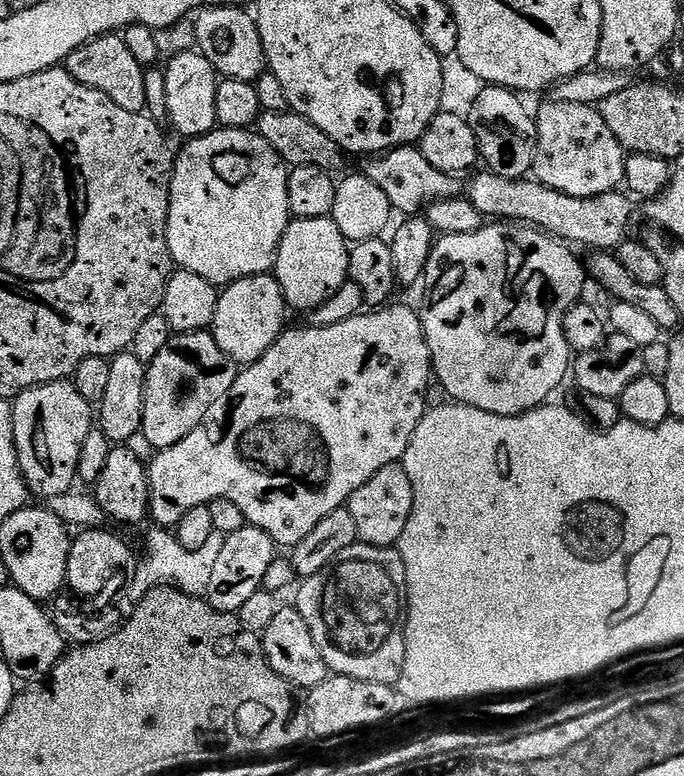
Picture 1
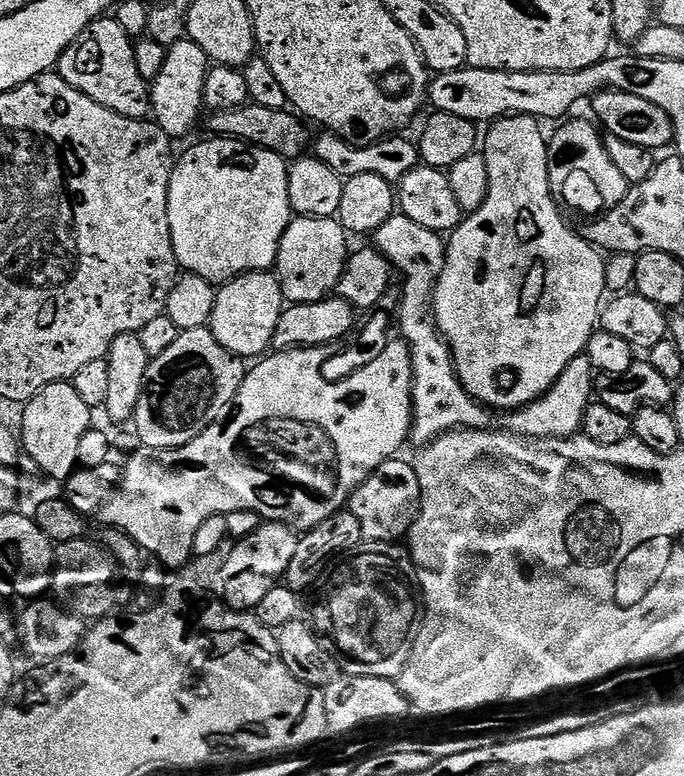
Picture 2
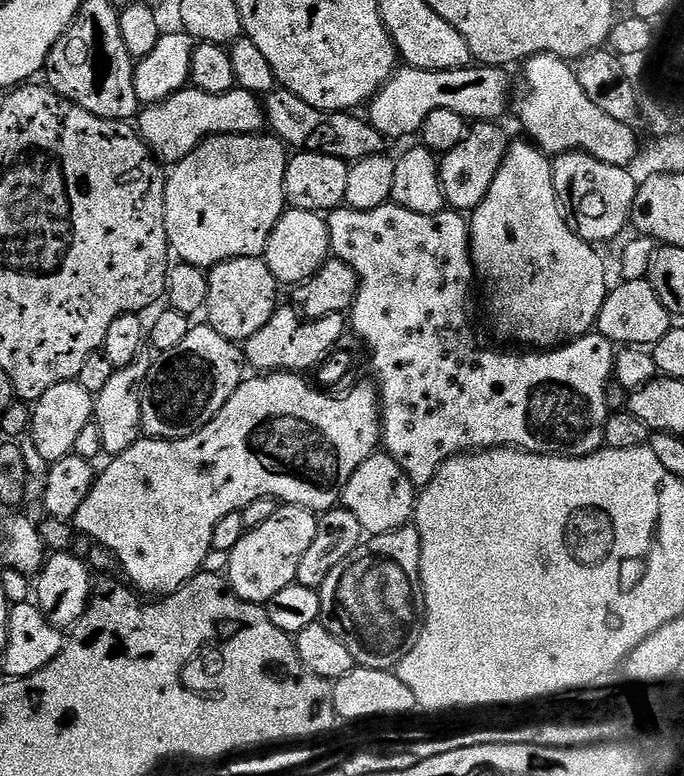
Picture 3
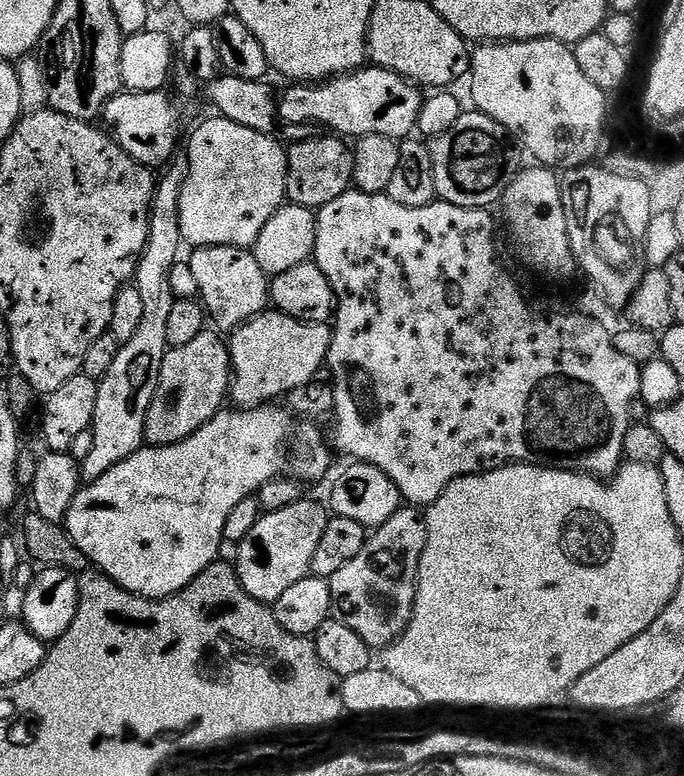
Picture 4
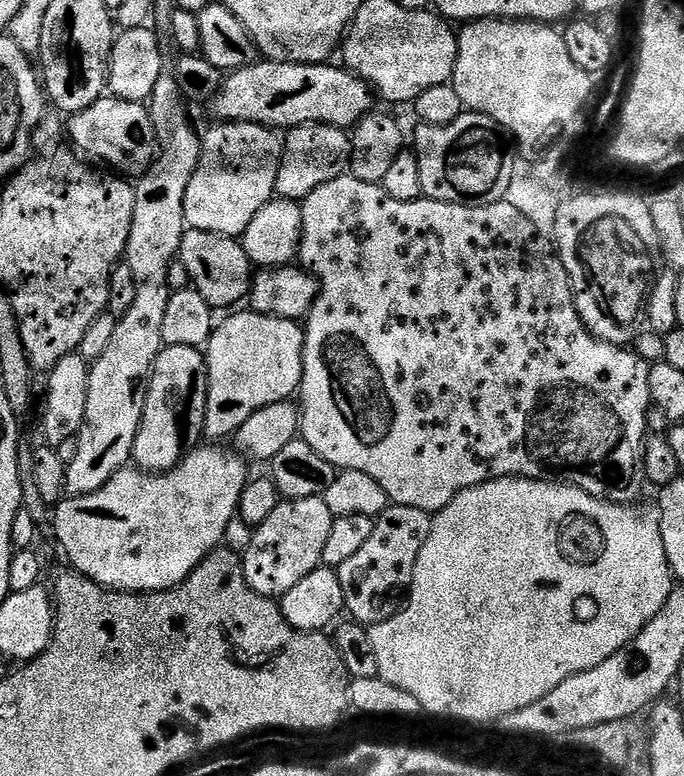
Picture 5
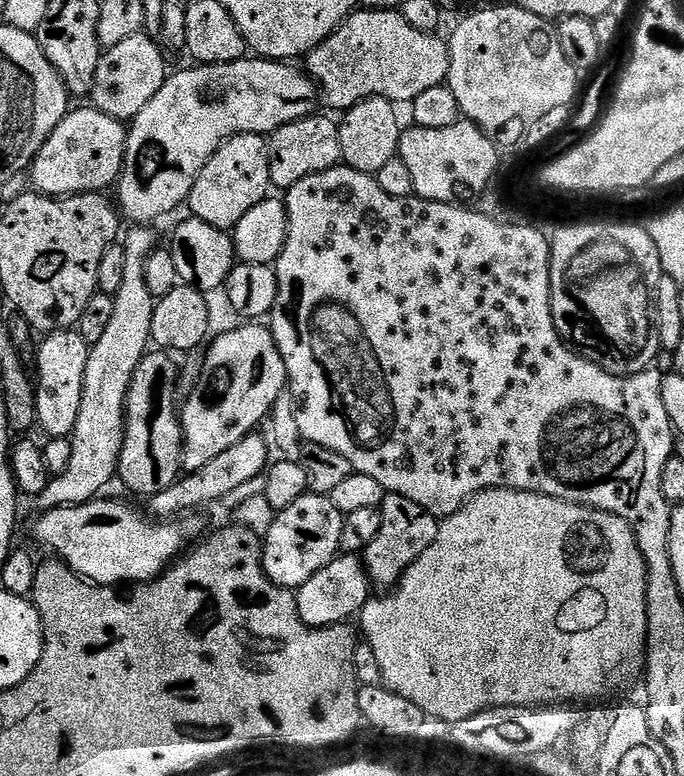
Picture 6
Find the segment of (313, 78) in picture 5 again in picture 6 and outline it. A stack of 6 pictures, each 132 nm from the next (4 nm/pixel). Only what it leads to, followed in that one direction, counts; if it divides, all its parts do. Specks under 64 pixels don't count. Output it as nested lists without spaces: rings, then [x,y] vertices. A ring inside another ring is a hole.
[[[245,58],[243,60],[235,60],[234,62],[226,62],[225,64],[196,64],[192,68],[184,68],[181,72],[176,72],[165,79],[163,86],[158,90],[158,94],[154,94],[154,98],[150,98],[150,102],[146,102],[146,106],[142,106],[142,110],[136,116],[133,116],[128,128],[128,145],[126,146],[126,154],[124,155],[124,168],[120,172],[118,189],[120,188],[120,200],[118,199],[118,208],[125,217],[128,216],[140,226],[148,226],[152,220],[160,220],[163,216],[168,216],[175,210],[179,204],[183,205],[187,201],[188,196],[194,190],[194,182],[198,182],[198,174],[202,174],[202,170],[206,166],[206,162],[210,162],[210,158],[214,158],[214,154],[227,140],[242,134],[254,134],[255,136],[267,137],[274,130],[278,130],[282,126],[286,126],[295,120],[301,120],[307,116],[313,115],[317,111],[318,105],[318,89],[316,81],[308,75],[307,71],[300,72],[288,62],[278,60],[265,60],[263,58]]]

